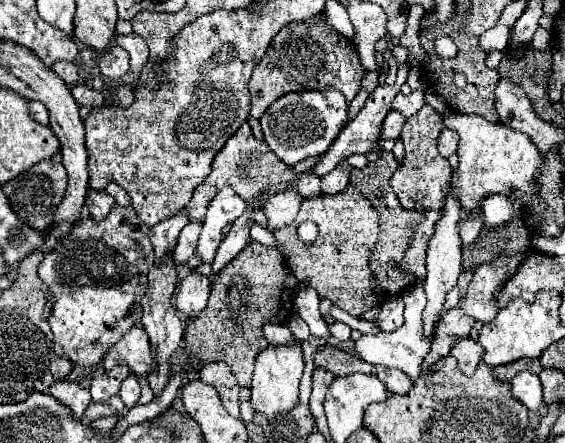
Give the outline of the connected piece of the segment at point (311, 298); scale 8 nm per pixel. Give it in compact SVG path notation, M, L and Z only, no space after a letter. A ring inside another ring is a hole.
M306 286L299 289L293 296L292 306L297 314L307 322L313 336L319 336L319 338L329 336L327 324L319 314L319 294L312 287Z

